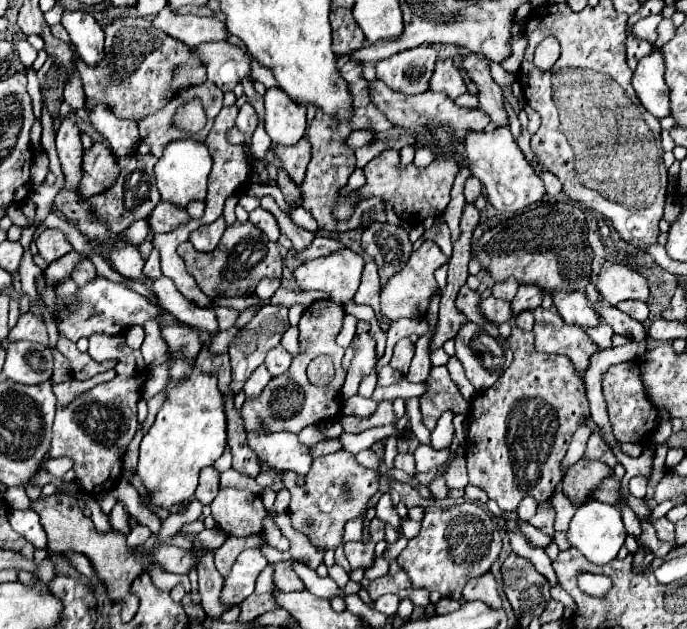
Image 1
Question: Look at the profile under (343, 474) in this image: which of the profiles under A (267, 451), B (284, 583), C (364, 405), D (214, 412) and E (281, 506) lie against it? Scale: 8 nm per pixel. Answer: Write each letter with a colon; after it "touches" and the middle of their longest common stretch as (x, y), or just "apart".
A: touches (292, 470)
B: apart
C: apart
D: apart
E: touches (291, 498)

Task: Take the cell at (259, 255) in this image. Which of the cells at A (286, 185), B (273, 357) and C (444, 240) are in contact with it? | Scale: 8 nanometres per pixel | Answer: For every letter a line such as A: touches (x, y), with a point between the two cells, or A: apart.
A: apart
B: apart
C: apart

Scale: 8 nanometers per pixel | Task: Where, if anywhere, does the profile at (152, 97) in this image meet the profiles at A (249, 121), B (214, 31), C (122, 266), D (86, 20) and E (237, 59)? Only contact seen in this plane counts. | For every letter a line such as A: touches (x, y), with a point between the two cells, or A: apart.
A: apart
B: touches (168, 34)
C: apart
D: touches (103, 49)
E: touches (200, 61)

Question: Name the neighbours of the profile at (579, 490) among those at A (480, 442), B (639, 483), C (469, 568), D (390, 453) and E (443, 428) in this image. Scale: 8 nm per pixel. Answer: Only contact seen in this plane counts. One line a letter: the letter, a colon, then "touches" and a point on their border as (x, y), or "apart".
A: touches (561, 479)
B: apart
C: apart
D: apart
E: apart

